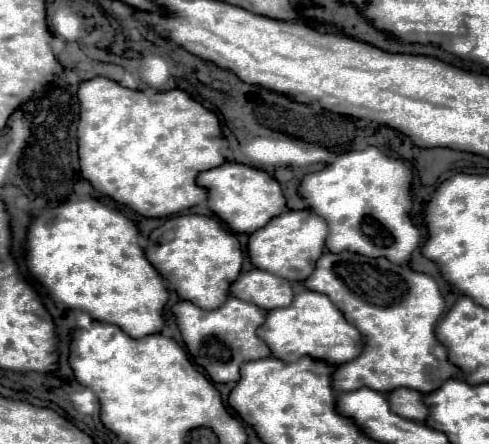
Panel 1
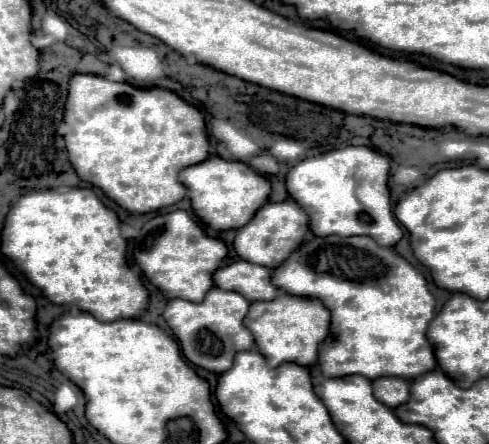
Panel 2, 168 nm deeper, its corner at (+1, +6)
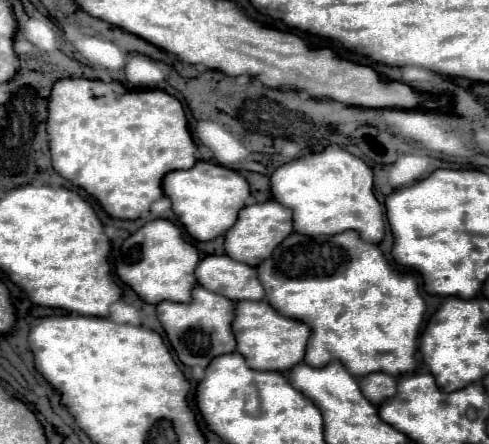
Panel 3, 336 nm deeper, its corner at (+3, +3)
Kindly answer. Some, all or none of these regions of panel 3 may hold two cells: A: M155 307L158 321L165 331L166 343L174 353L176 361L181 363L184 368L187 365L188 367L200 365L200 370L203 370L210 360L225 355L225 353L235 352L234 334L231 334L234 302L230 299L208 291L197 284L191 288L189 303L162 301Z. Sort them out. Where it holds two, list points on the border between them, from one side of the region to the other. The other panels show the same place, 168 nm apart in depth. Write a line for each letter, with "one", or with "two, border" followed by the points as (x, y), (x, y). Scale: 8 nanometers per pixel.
A: one

